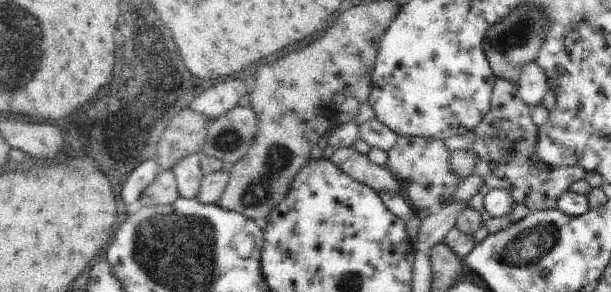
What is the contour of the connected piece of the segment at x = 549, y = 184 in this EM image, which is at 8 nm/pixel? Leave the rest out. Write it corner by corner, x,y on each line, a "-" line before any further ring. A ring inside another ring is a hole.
496,79
492,87
492,95
490,95
490,109
482,117
482,123
468,135
450,137
444,141
444,147
450,151
466,149
476,155
474,175
478,175
484,181
484,185
468,201
468,209
474,209
480,213
482,225
490,231
490,235
508,229
510,225
522,221
530,213
554,209
556,201
570,189
570,185
580,181
586,175
586,169
582,167
550,167
540,161
540,157
536,155
536,147
534,147
538,139
538,127
532,123
530,113
532,111
518,97
516,85
504,79
-
492,189
510,191
510,197
514,201
512,211
498,219
488,215
482,205
484,195

